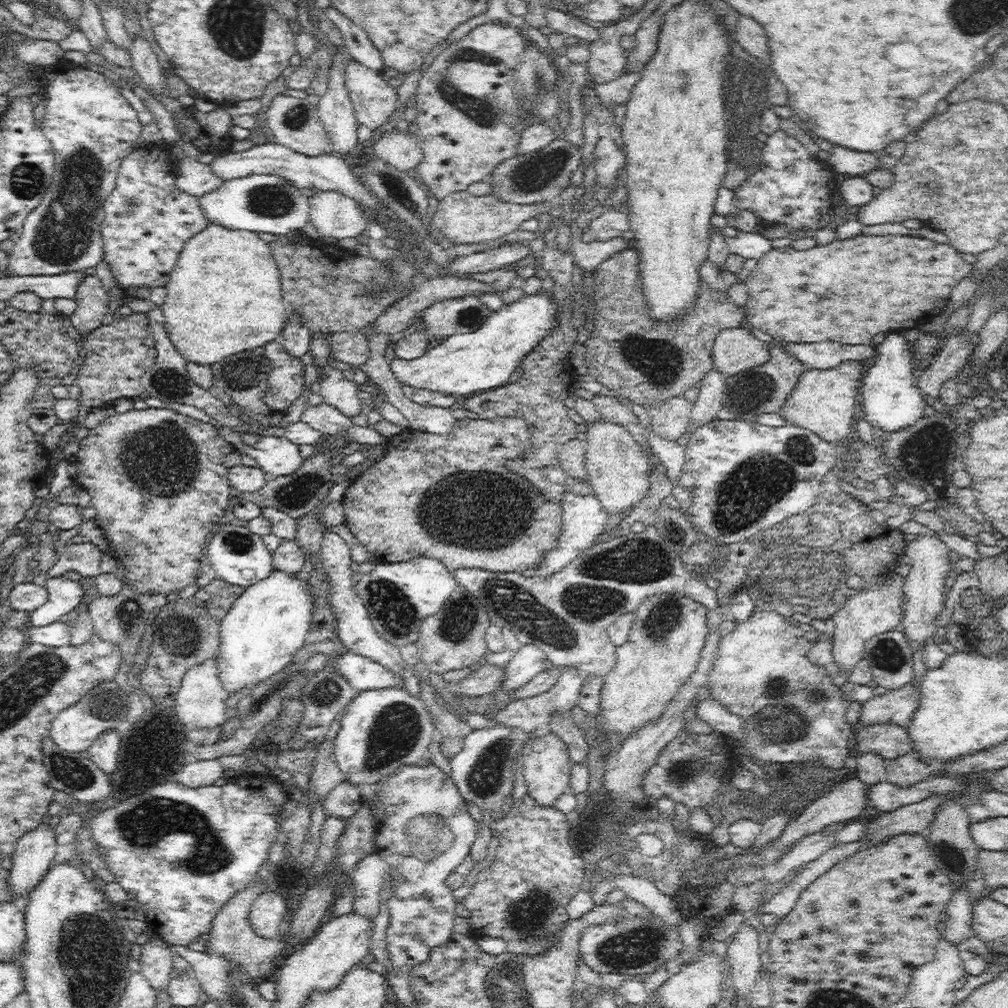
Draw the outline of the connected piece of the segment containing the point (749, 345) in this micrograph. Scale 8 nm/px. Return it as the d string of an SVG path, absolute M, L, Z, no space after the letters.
M744 328L722 329L712 346L713 368L728 379L768 362L767 344Z

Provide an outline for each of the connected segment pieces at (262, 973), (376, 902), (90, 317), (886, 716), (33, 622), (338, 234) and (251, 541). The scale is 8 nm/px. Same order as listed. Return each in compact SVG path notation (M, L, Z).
M259 877L253 883L245 886L245 889L234 893L230 900L219 910L214 917L212 928L209 932L209 939L204 942L205 950L208 953L220 953L228 961L238 963L238 969L246 973L246 977L259 982L272 973L272 960L284 950L285 944L282 938L267 939L254 934L250 925L248 912L256 897L269 890L269 885L264 884Z
M375 851L362 858L353 868L350 875L353 882L355 899L353 902L353 911L367 916L373 921L378 916L380 910L380 890L386 880L385 873L391 867Z
M96 274L85 275L76 288L74 299L77 303L76 312L70 316L70 321L82 335L92 332L101 326L108 313L108 292Z
M906 684L902 688L888 690L880 696L873 696L862 702L857 726L870 726L876 723L896 723L908 728L918 702L920 690L916 686Z
M66 576L48 578L44 582L48 600L36 610L29 612L29 626L41 627L56 621L78 607L83 599L83 589L79 582Z
M334 190L317 191L309 198L310 222L316 227L321 241L335 243L341 238L354 238L366 233L369 215L354 199Z
M229 523L218 527L208 546L208 563L217 578L240 587L250 587L266 579L273 571L273 557L261 537L252 533L245 523Z

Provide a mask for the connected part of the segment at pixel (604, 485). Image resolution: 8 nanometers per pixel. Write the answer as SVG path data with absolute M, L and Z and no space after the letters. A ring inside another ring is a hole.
M601 417L596 422L585 423L586 435L586 483L600 501L602 509L609 515L632 511L636 504L649 493L648 477L653 469L648 455L625 426Z

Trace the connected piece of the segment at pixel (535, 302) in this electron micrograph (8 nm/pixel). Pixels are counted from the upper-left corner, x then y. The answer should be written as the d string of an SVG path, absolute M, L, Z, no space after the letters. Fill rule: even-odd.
M537 292L536 295L523 295L515 302L503 304L499 310L491 312L482 327L475 331L470 331L464 334L453 334L442 340L432 348L412 360L402 360L396 357L390 363L390 369L394 373L395 380L398 380L400 385L408 385L414 388L422 388L430 391L438 391L446 395L454 397L464 396L465 394L477 394L478 392L487 391L497 386L502 386L508 383L510 376L515 370L519 370L523 358L534 350L534 346L538 342L542 342L542 338L546 334L550 334L557 327L558 303L554 303L550 299L550 293Z

